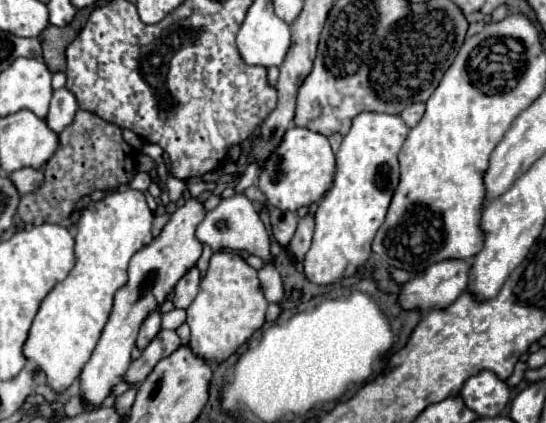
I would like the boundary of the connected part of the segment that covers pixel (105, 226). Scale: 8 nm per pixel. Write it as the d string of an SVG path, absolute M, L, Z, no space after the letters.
M130 187L106 193L104 201L88 203L82 211L74 233L76 265L70 275L44 297L24 343L26 361L34 365L38 373L44 373L46 385L58 395L72 385L90 359L110 317L114 295L128 281L128 261L152 241L152 219L154 215L144 193Z

